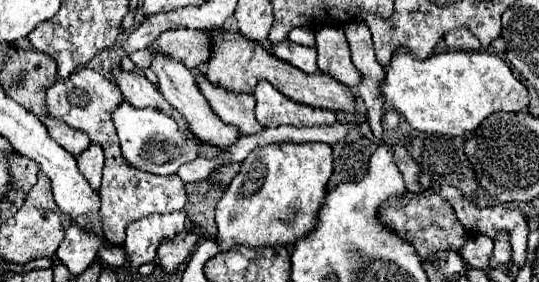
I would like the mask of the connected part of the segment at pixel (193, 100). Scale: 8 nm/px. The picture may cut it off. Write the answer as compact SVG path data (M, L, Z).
M156 54L150 68L156 72L156 76L158 76L158 80L160 80L160 92L162 92L162 96L184 116L184 120L188 122L188 128L192 130L192 134L194 134L198 140L202 140L202 142L206 142L206 144L212 144L212 146L216 146L216 148L220 148L220 150L224 150L224 148L232 146L232 144L240 138L238 128L232 128L232 124L224 124L224 122L212 112L212 108L206 104L204 96L198 92L198 86L196 86L194 78L192 78L192 72L190 72L188 68L184 68L184 64L176 62L176 60L168 58L168 56L158 56L158 54Z

